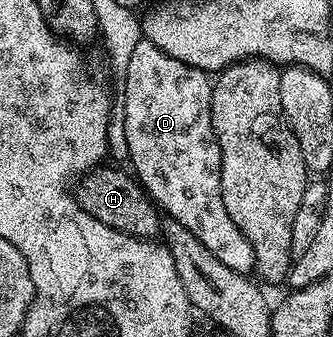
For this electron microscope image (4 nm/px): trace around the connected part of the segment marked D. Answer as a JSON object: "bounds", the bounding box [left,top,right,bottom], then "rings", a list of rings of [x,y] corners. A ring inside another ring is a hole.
{"bounds":[122,39,256,274],"rings":[[[141,39],[131,53],[125,78],[125,98],[122,101],[124,144],[128,147],[131,171],[157,209],[167,219],[177,220],[186,226],[186,230],[190,230],[190,234],[194,234],[194,238],[198,238],[198,242],[202,242],[202,246],[206,246],[206,250],[210,250],[222,266],[248,274],[256,266],[254,250],[246,234],[234,226],[234,218],[226,214],[226,206],[222,202],[222,154],[212,125],[212,86],[209,73],[186,62],[178,62],[178,58],[170,58],[170,54],[158,50],[154,42]]]}

